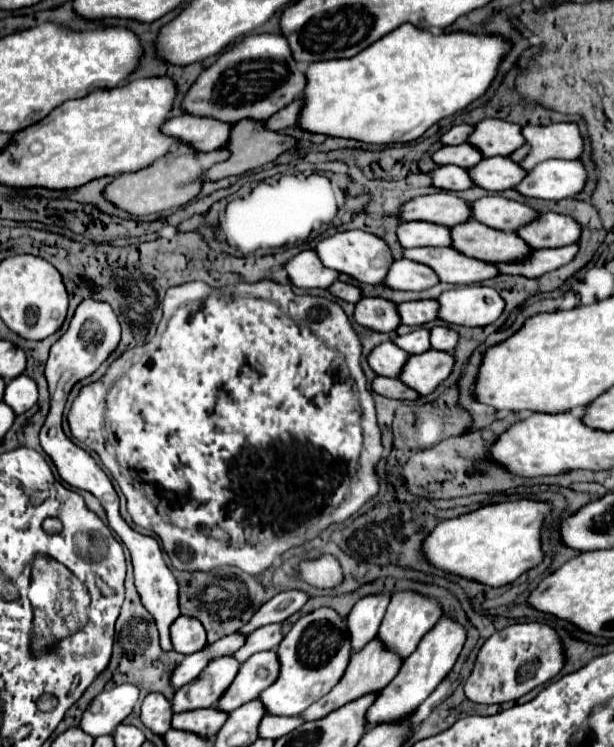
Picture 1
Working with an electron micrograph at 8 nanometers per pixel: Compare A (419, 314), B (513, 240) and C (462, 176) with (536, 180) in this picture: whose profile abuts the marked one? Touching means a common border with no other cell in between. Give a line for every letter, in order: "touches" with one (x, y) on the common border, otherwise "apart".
A: apart
B: apart
C: apart

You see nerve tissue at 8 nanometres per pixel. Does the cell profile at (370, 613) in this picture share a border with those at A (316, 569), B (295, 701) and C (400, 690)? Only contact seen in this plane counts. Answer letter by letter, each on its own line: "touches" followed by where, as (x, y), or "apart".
A: apart
B: touches (348, 636)
C: apart

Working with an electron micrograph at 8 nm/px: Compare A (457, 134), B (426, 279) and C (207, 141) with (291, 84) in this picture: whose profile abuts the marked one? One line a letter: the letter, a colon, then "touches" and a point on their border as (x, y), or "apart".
A: apart
B: apart
C: touches (209, 117)

